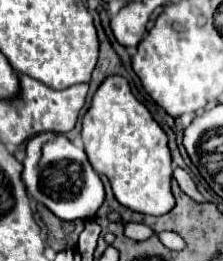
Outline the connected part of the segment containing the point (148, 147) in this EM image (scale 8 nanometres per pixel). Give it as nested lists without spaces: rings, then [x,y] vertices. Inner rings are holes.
[[[107,76],[101,86],[97,88],[89,110],[81,122],[81,142],[87,152],[87,158],[95,172],[105,174],[111,182],[115,198],[125,206],[141,214],[161,216],[173,208],[173,194],[171,194],[171,152],[167,148],[167,134],[163,128],[153,120],[149,110],[131,94],[129,82],[123,76]]]

